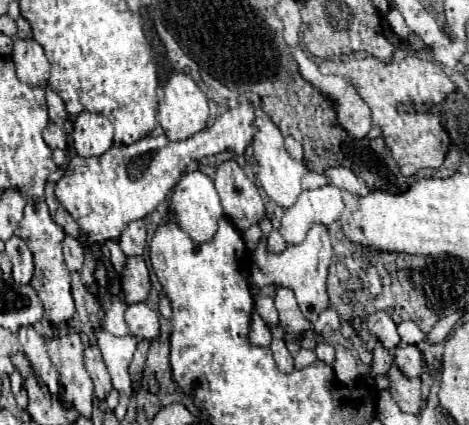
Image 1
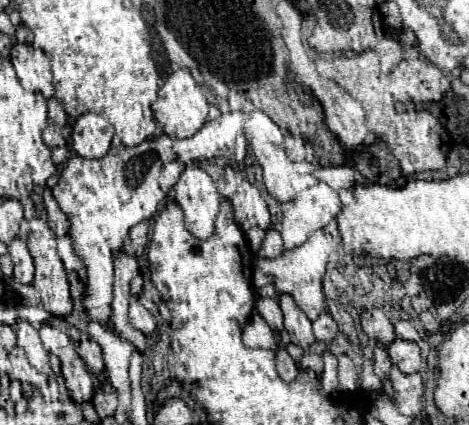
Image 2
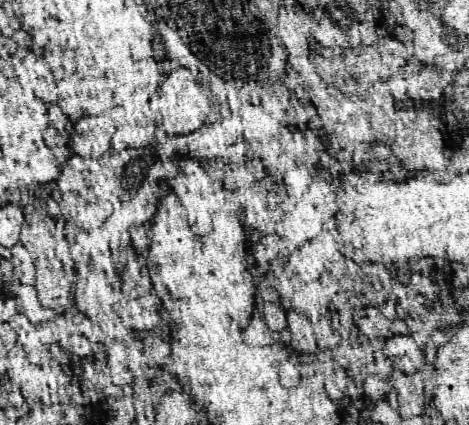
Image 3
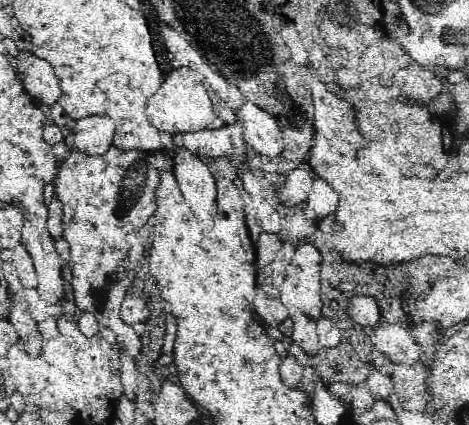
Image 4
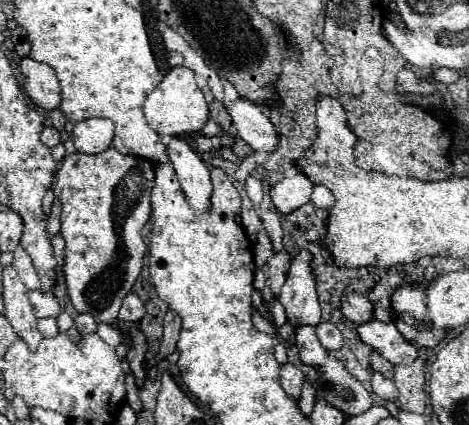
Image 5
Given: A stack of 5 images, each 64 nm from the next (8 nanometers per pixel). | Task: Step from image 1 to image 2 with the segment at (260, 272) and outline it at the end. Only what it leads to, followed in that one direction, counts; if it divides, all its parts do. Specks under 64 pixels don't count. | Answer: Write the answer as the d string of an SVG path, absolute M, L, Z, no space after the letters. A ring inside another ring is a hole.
M316 232L312 234L304 244L296 246L294 250L284 252L278 258L258 258L256 260L256 268L254 268L254 286L258 288L258 278L260 280L268 280L276 286L276 290L280 294L290 294L296 302L296 306L300 310L304 310L304 314L308 318L318 318L318 314L326 308L324 304L324 294L322 294L322 276L326 270L326 262L328 262L328 242L324 232Z

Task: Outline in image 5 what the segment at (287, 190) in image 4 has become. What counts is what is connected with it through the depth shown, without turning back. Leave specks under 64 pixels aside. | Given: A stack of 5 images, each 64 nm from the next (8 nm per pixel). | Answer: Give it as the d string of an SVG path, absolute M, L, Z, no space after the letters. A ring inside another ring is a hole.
M296 172L294 176L286 176L276 186L272 186L270 200L278 212L290 214L296 208L310 202L312 188L314 188L312 180L308 180L308 176L304 176L304 172Z

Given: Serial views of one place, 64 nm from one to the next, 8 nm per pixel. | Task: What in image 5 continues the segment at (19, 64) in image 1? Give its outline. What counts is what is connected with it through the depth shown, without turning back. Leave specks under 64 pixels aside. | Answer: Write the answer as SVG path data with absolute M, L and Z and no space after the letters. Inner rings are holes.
M28 56L22 58L20 68L24 76L24 90L30 96L30 100L44 110L56 110L62 102L62 94L60 94L60 82L56 78L54 68L30 60Z

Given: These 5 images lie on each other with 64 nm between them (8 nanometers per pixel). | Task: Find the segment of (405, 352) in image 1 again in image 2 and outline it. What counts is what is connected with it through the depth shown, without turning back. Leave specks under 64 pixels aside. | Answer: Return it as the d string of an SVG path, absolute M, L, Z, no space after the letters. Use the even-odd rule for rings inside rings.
M396 338L388 348L392 364L396 364L404 374L414 374L422 368L422 356L416 342Z

